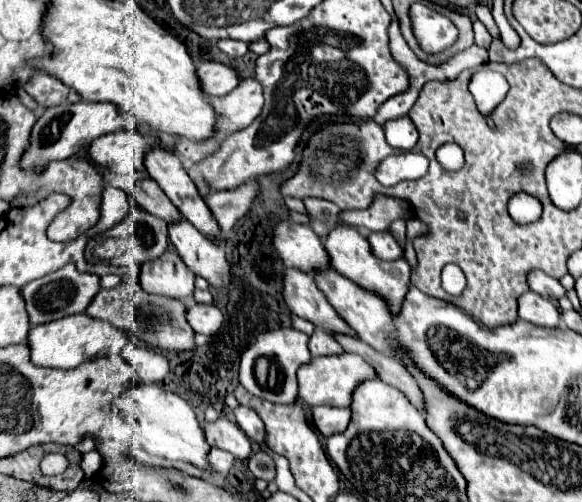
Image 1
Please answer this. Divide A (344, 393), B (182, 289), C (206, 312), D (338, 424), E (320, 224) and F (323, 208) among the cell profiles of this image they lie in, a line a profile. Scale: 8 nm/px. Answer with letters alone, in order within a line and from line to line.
A
B
C
D
E F

